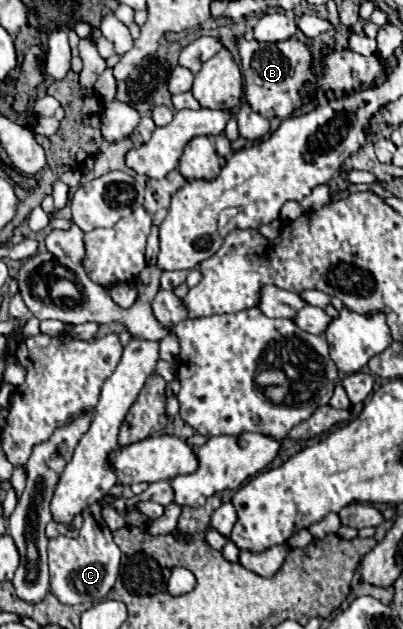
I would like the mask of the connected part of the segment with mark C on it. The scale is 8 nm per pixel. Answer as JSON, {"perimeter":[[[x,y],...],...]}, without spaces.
{"perimeter":[[[152,482],[142,494],[132,496],[112,496],[106,494],[100,500],[96,500],[90,508],[82,510],[84,524],[76,538],[70,536],[56,536],[50,538],[48,544],[48,564],[50,564],[50,592],[62,602],[62,604],[92,604],[102,600],[114,586],[118,572],[120,572],[120,548],[112,540],[112,532],[106,526],[102,518],[102,506],[110,504],[110,508],[118,510],[122,516],[126,516],[130,510],[136,510],[140,502],[152,500],[162,506],[168,506],[172,502],[174,494],[168,482]]]}

